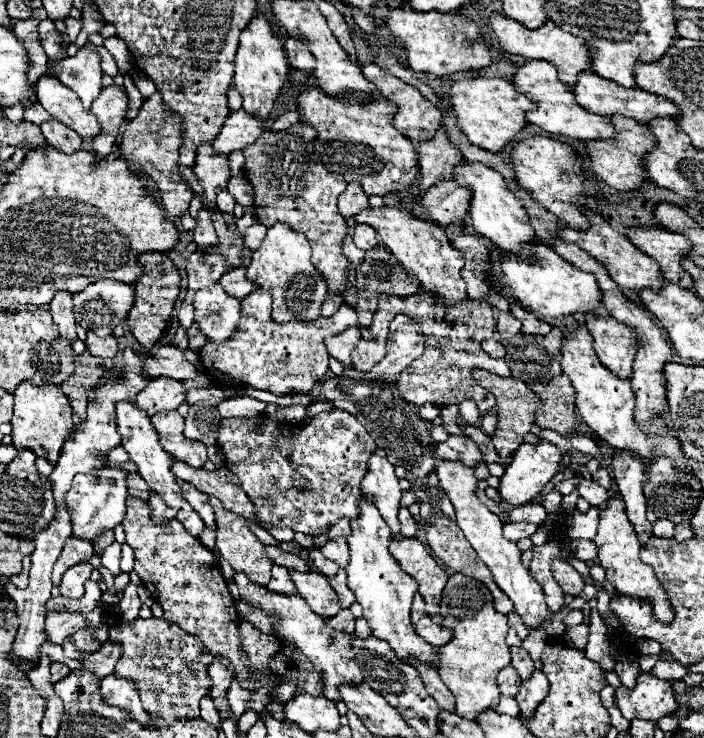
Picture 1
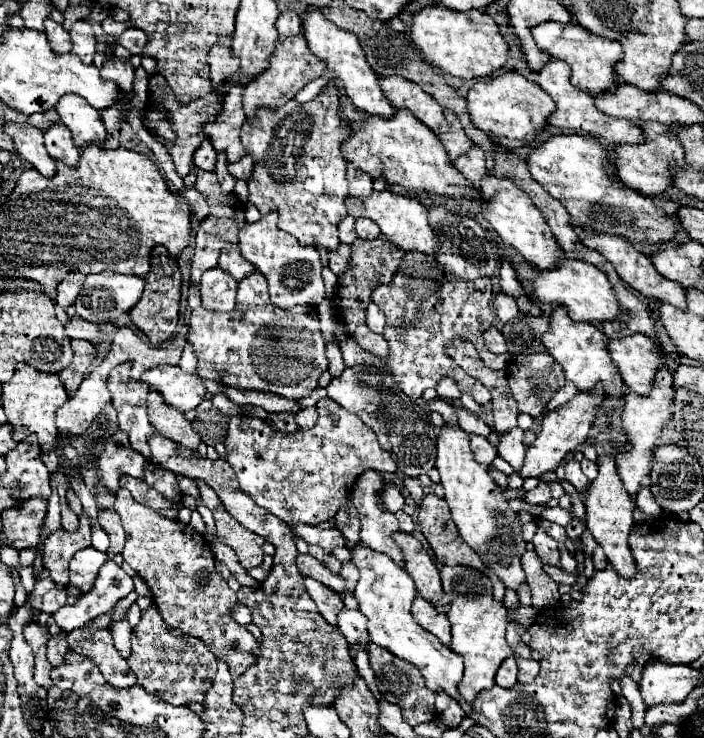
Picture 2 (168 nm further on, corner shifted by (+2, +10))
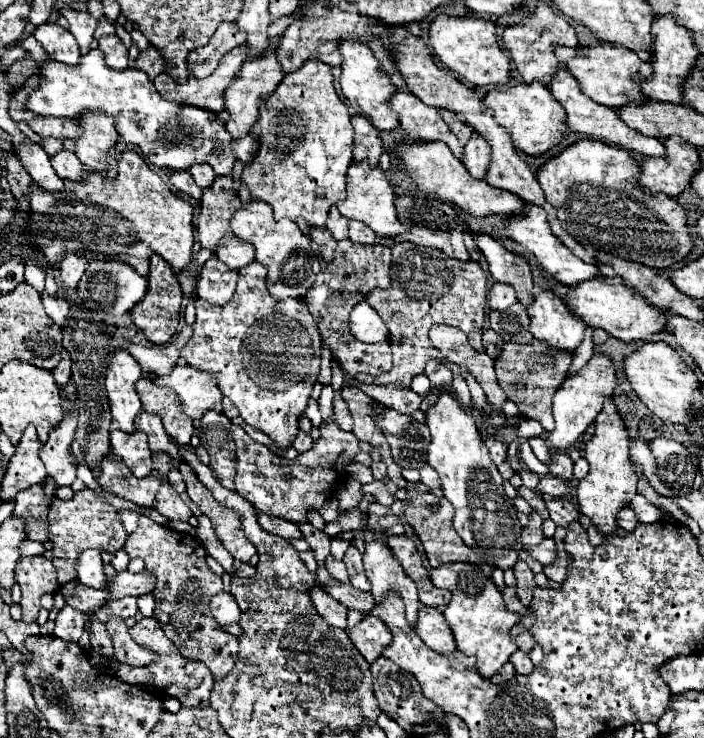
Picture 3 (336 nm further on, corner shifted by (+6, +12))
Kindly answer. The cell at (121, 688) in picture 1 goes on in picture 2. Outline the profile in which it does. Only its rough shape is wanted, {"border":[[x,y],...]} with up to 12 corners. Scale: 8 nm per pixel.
{"border":[[108,630],[68,632],[74,652],[90,658],[112,686],[136,684]]}

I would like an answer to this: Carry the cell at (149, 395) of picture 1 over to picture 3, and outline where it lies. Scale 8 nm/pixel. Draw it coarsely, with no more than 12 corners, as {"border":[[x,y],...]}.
{"border":[[178,366],[154,382],[180,396],[190,418],[222,412],[222,392],[208,372]]}

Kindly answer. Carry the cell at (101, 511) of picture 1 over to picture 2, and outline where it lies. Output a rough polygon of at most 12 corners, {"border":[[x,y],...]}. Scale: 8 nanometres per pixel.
{"border":[[120,430],[96,460],[98,480],[116,494],[120,476],[144,479],[146,460]]}

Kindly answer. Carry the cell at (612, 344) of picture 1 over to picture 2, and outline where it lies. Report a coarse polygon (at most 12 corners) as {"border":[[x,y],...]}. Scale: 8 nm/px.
{"border":[[644,334],[610,338],[626,386],[648,394],[660,348]]}

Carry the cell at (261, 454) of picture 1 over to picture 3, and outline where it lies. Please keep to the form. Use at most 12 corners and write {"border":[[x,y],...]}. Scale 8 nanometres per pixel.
{"border":[[332,420],[296,460],[232,426],[236,492],[256,510],[306,522],[360,452]]}

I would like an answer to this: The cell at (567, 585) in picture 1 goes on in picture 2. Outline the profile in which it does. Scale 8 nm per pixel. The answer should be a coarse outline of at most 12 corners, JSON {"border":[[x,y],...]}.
{"border":[[542,528],[534,534],[534,550],[544,564],[560,566],[558,542]]}

